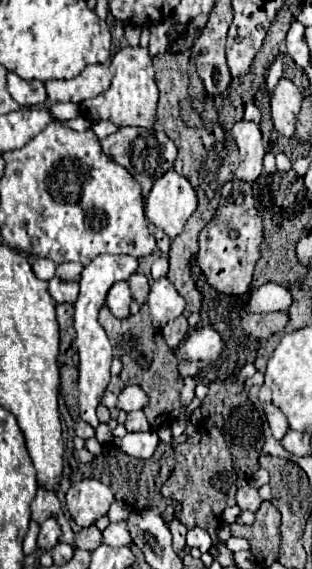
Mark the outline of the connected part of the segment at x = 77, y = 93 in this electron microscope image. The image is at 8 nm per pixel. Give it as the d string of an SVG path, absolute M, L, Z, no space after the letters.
M91 64L79 76L71 80L49 80L45 82L49 102L73 102L95 98L111 86L111 72L105 64Z

